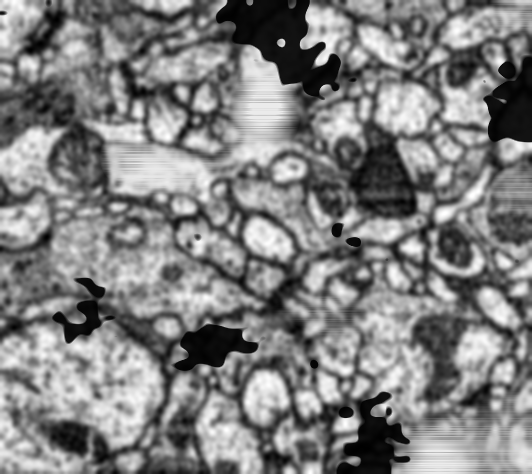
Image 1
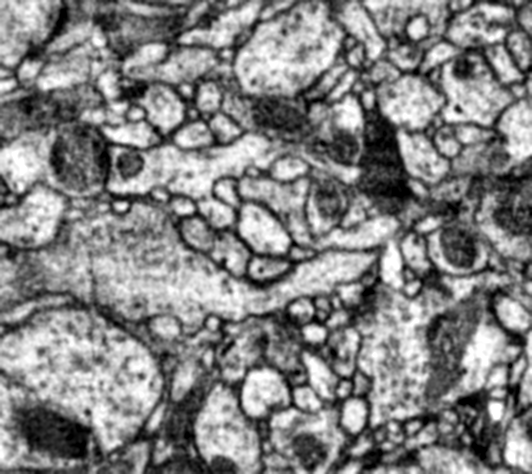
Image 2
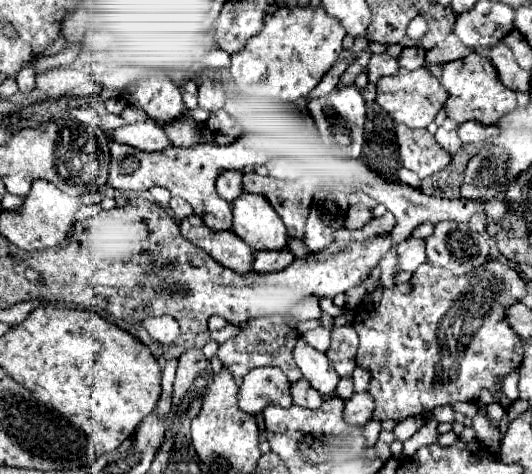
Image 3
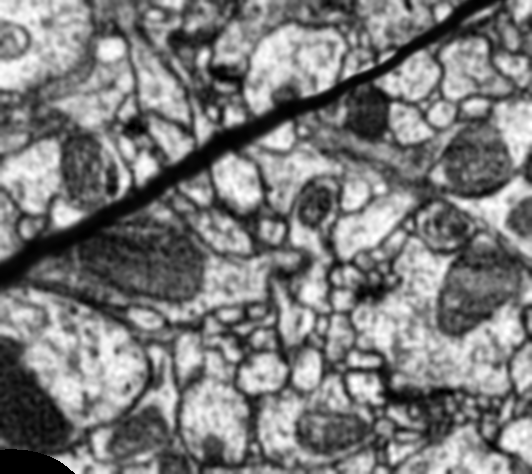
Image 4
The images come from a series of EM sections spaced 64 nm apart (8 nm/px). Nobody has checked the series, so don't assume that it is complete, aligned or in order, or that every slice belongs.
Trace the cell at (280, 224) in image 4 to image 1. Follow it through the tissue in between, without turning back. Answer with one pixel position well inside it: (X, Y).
(264, 281)

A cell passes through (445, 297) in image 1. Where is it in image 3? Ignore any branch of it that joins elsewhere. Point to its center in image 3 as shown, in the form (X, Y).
(412, 252)

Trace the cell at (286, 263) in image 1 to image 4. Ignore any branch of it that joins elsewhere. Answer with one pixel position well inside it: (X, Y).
(237, 183)

